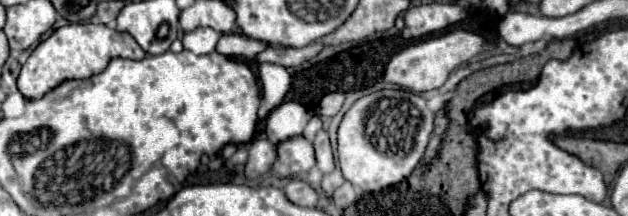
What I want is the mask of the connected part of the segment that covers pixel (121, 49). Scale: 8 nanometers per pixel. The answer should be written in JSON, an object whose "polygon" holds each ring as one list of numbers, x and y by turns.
{"polygon":[[94,23,66,25,56,29,48,39,44,39,32,51,32,55,28,57,28,61,20,71,18,89,26,99,38,99,66,79,86,79,104,71,110,59,114,57,140,61,144,55,146,53,142,51,142,47,128,33,118,33,106,25,94,25]]}

